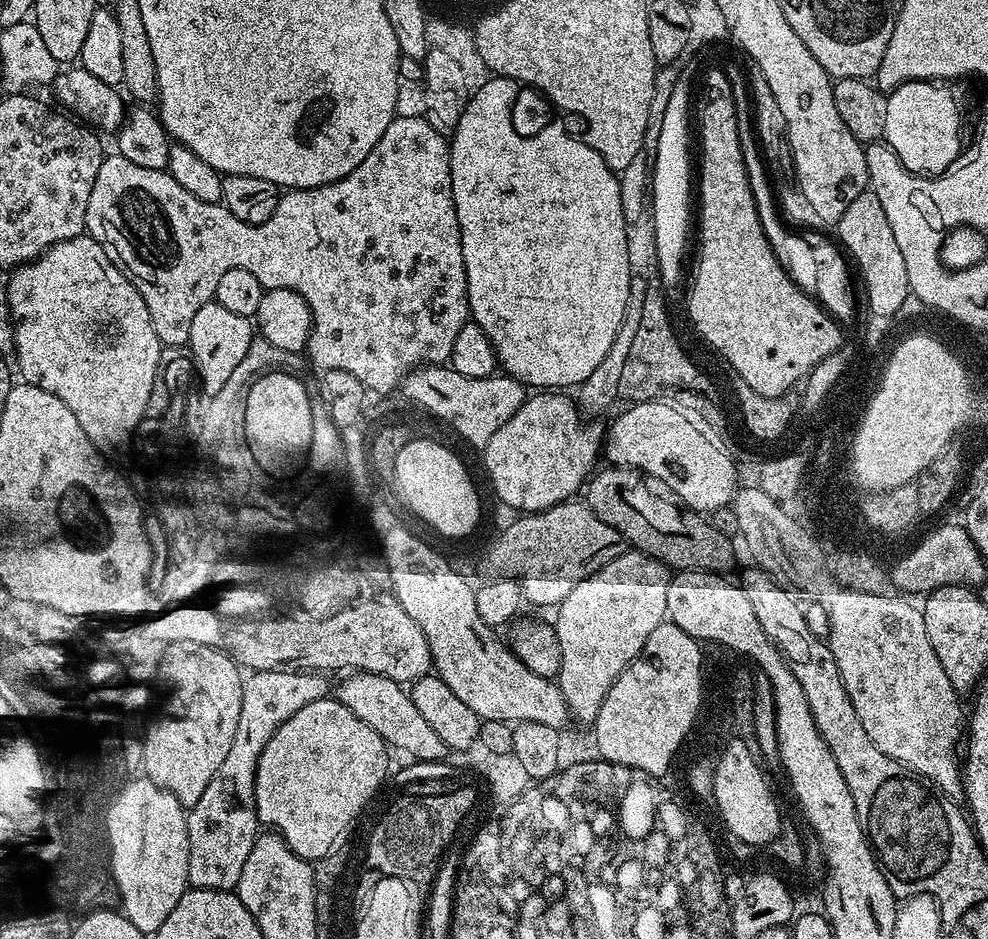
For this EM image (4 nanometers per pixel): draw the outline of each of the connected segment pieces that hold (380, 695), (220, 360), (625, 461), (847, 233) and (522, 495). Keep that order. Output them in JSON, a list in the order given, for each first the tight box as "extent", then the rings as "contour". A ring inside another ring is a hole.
[{"extent":[335,672,450,761],"contour":[[[352,672],[344,678],[340,689],[337,692],[335,689],[335,699],[340,700],[342,706],[350,710],[350,714],[362,718],[362,722],[366,722],[370,730],[374,730],[383,738],[389,749],[397,748],[398,751],[412,756],[410,758],[413,761],[447,761],[449,759],[450,749],[446,746],[446,742],[442,742],[442,738],[438,738],[434,730],[430,730],[426,718],[422,718],[418,706],[414,706],[411,695],[401,684],[369,672]]]},{"extent":[187,303,254,398],"contour":[[[218,303],[207,304],[202,306],[202,310],[198,310],[198,314],[194,314],[194,322],[190,322],[190,338],[188,339],[187,347],[190,349],[192,356],[196,359],[196,371],[198,373],[198,384],[199,387],[204,387],[205,397],[211,398],[215,396],[216,393],[220,392],[224,386],[230,381],[232,375],[239,373],[241,371],[240,363],[248,356],[248,351],[254,348],[254,342],[252,346],[252,332],[254,336],[254,324],[249,317],[243,316],[242,314],[233,314],[231,310],[226,310]]]},{"extent":[607,400,738,514],"contour":[[[646,400],[628,406],[628,409],[613,422],[612,429],[609,432],[607,429],[607,463],[617,468],[635,468],[657,485],[665,484],[669,488],[667,491],[691,512],[711,514],[733,503],[731,500],[736,492],[736,468],[738,468],[737,461],[733,460],[730,454],[721,451],[716,443],[713,433],[706,429],[706,423],[697,422],[694,418],[683,415],[672,406],[663,404],[661,400]]]},{"extent":[838,190,910,318],"contour":[[[871,190],[858,194],[858,198],[846,206],[838,231],[839,243],[846,249],[855,271],[857,268],[864,279],[864,292],[868,295],[873,314],[884,316],[880,318],[892,317],[902,302],[906,301],[910,289],[906,262],[902,259],[902,250],[898,250],[898,241],[894,239],[894,230],[890,230],[890,221],[886,218],[886,210],[882,210],[882,202],[878,202]]]},{"extent":[482,390,602,514],"contour":[[[540,390],[529,395],[514,418],[498,426],[498,430],[494,430],[494,438],[490,438],[490,442],[482,448],[484,468],[492,479],[492,488],[496,491],[497,498],[506,507],[517,508],[515,511],[520,514],[544,512],[556,504],[571,501],[575,497],[572,495],[579,488],[581,491],[593,475],[597,467],[596,455],[599,452],[601,455],[602,452],[602,428],[600,432],[596,425],[599,423],[588,422],[588,425],[584,425],[583,422],[585,423],[582,413],[571,395],[561,394],[556,390]]]}]

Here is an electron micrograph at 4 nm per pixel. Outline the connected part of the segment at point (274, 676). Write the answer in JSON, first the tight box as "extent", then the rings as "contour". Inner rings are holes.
{"extent":[187,670,329,892],"contour":[[[277,670],[254,672],[244,681],[242,710],[238,714],[238,730],[234,730],[234,742],[218,766],[214,778],[206,786],[202,798],[187,809],[189,832],[188,882],[193,888],[230,892],[242,878],[242,866],[254,846],[258,835],[256,818],[256,763],[270,738],[302,706],[318,702],[329,695],[327,675],[315,670]]]}

